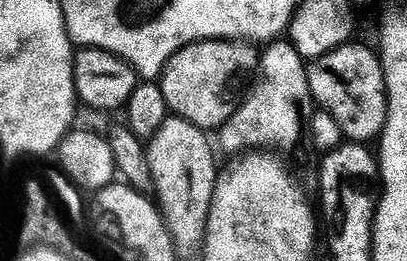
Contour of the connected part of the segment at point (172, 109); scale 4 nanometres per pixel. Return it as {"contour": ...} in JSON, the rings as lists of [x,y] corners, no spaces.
{"contour":[[[215,40],[213,42],[194,42],[184,47],[179,54],[171,58],[163,70],[160,85],[164,92],[167,111],[175,118],[183,118],[199,126],[207,132],[217,131],[226,125],[226,121],[236,113],[240,105],[240,95],[243,93],[242,69],[246,66],[246,54],[241,45],[232,42]]]}

